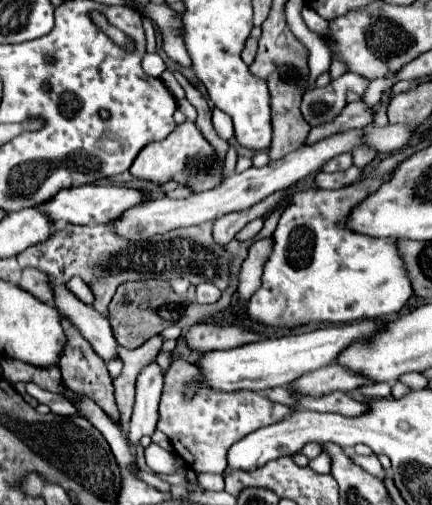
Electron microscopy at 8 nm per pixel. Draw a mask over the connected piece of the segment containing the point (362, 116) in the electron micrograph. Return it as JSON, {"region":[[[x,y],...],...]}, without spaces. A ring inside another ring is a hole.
{"region":[[[351,102],[331,122],[313,126],[311,132],[309,132],[309,138],[305,140],[305,146],[307,144],[311,146],[313,142],[319,142],[321,138],[329,138],[329,136],[339,134],[339,132],[345,132],[345,130],[359,130],[359,128],[367,126],[369,122],[371,122],[369,108],[363,102]]]}

